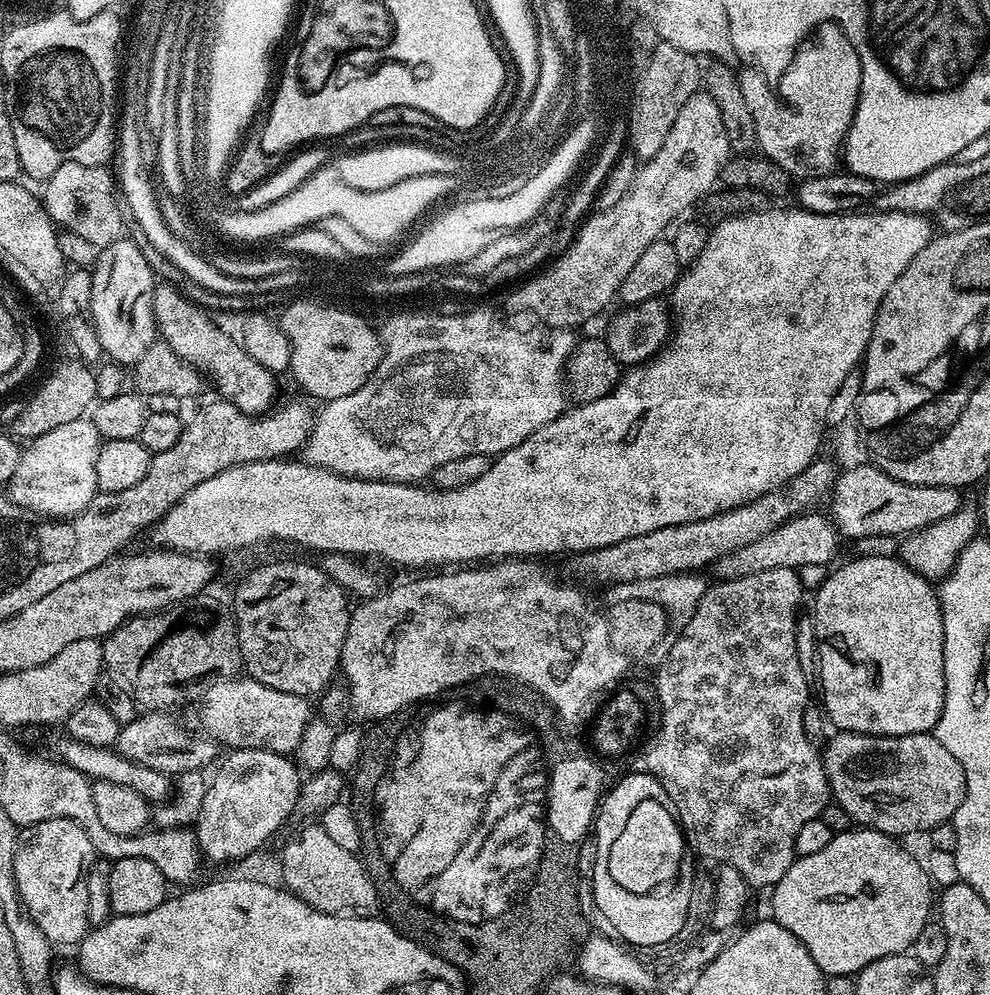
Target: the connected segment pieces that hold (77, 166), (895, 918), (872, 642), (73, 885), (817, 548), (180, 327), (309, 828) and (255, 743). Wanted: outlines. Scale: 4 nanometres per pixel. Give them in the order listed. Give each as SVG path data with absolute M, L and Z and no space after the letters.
M66 162L62 166L58 166L58 170L54 170L54 174L48 176L43 185L44 192L42 191L42 203L53 224L59 226L63 231L78 234L79 237L84 238L86 242L92 242L100 250L115 244L122 236L120 208L116 205L116 198L118 202L117 185L114 183L113 173L111 176L107 172L108 170L104 166L82 166L82 162Z
M853 827L848 832L837 832L831 842L818 854L797 856L790 870L771 889L771 919L790 930L814 958L825 977L855 977L866 966L887 956L898 956L911 949L922 926L930 922L934 912L934 892L928 872L903 848L895 836L887 836L874 828Z
M864 556L844 564L816 592L815 638L821 654L818 675L820 692L824 695L824 708L828 716L845 732L860 732L864 736L905 736L906 734L931 733L944 709L944 615L940 598L933 581L919 576L903 559L892 556Z
M50 818L20 832L14 864L20 901L54 946L79 945L90 930L86 882L96 857L89 835L73 820Z
M809 510L799 516L793 516L782 527L776 528L770 534L758 538L758 542L750 542L744 546L718 558L714 565L716 580L738 580L747 576L757 576L766 570L779 568L794 568L805 570L811 564L828 564L836 556L842 537L836 525L820 510Z
M166 282L159 283L152 293L152 309L161 341L168 344L181 360L187 361L205 377L212 376L221 397L231 400L238 410L251 416L267 412L277 403L277 377L266 366L258 366L250 354L241 348L215 324L213 317L189 300L179 289Z
M318 822L308 824L288 845L280 856L280 876L283 887L299 900L305 900L319 912L342 914L356 911L359 916L379 917L382 912L380 894L368 876L361 857L355 852L342 850L326 834Z
M216 678L207 685L208 689L200 696L200 724L208 736L216 743L228 750L238 748L261 748L267 752L279 752L281 754L295 753L302 740L303 731L310 719L313 709L308 709L309 701L302 696L286 694L282 690L274 690L262 682L251 678Z

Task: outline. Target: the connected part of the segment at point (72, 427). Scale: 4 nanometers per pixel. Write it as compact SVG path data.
M81 418L74 422L66 422L54 430L46 430L38 439L31 441L21 451L20 461L12 477L8 479L6 492L15 504L23 504L49 518L71 518L77 516L96 496L96 463L98 450L102 443L100 431L96 429L91 419Z

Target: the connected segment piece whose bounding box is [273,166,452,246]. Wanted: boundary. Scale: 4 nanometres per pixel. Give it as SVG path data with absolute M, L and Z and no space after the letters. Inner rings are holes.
M325 166L313 172L293 192L273 202L276 206L276 228L292 228L306 220L342 218L343 221L348 220L348 224L355 225L369 245L388 244L395 236L402 235L435 200L452 192L451 178L451 175L443 172L426 174L394 182L394 186L386 186L386 190L367 192L346 186L346 182L342 182L342 178L336 175L335 167Z

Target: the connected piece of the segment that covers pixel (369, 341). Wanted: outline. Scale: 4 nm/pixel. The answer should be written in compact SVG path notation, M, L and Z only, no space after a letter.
M293 302L283 312L284 317L279 317L278 323L290 342L290 376L300 383L302 391L309 392L304 394L313 401L327 402L334 398L346 398L346 394L354 394L354 390L358 390L358 386L365 384L370 374L374 374L384 353L384 345L381 344L380 337L372 336L360 320L344 316L344 312L328 312L328 308L308 308L308 304L296 305Z

